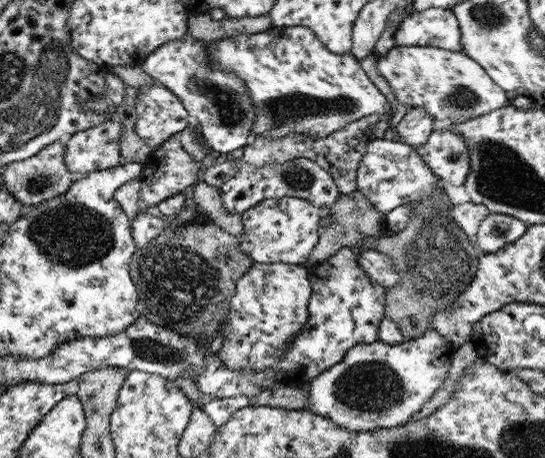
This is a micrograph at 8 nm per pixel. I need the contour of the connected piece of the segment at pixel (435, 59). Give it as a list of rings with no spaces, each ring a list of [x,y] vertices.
[[[427,45],[394,46],[386,55],[378,57],[376,69],[394,91],[396,103],[424,109],[434,122],[450,119],[450,123],[459,124],[510,105],[506,92],[494,83],[477,61],[464,52]]]

